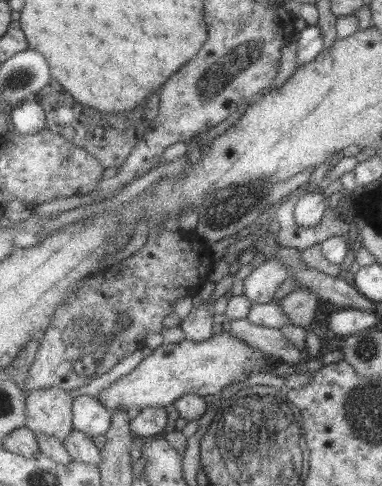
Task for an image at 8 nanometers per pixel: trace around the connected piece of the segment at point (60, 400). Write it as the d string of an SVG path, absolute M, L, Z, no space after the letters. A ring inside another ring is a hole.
M54 386L33 389L26 396L25 426L34 433L42 432L57 437L63 443L63 439L74 429L74 400L70 392Z

